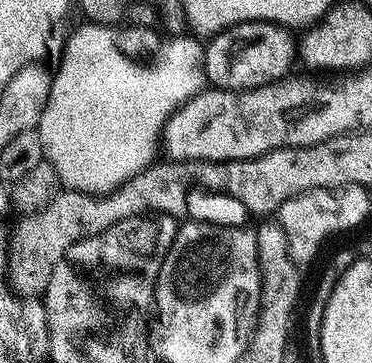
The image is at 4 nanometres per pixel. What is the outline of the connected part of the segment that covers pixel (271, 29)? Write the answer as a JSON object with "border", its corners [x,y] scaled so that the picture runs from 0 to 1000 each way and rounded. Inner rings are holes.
{"border":[[[669,55],[664,61],[645,61],[637,72],[624,72],[616,77],[616,83],[602,83],[594,88],[594,94],[578,96],[567,107],[570,118],[556,118],[556,124],[548,127],[548,212],[556,218],[562,229],[573,240],[589,242],[594,248],[680,248],[685,237],[710,237],[720,226],[737,226],[747,215],[766,212],[777,201],[774,193],[785,182],[785,160],[788,171],[790,163],[798,157],[801,149],[801,116],[798,107],[790,102],[785,107],[788,85],[777,80],[772,72],[753,72],[745,66],[745,61],[728,58],[728,55]]]}

